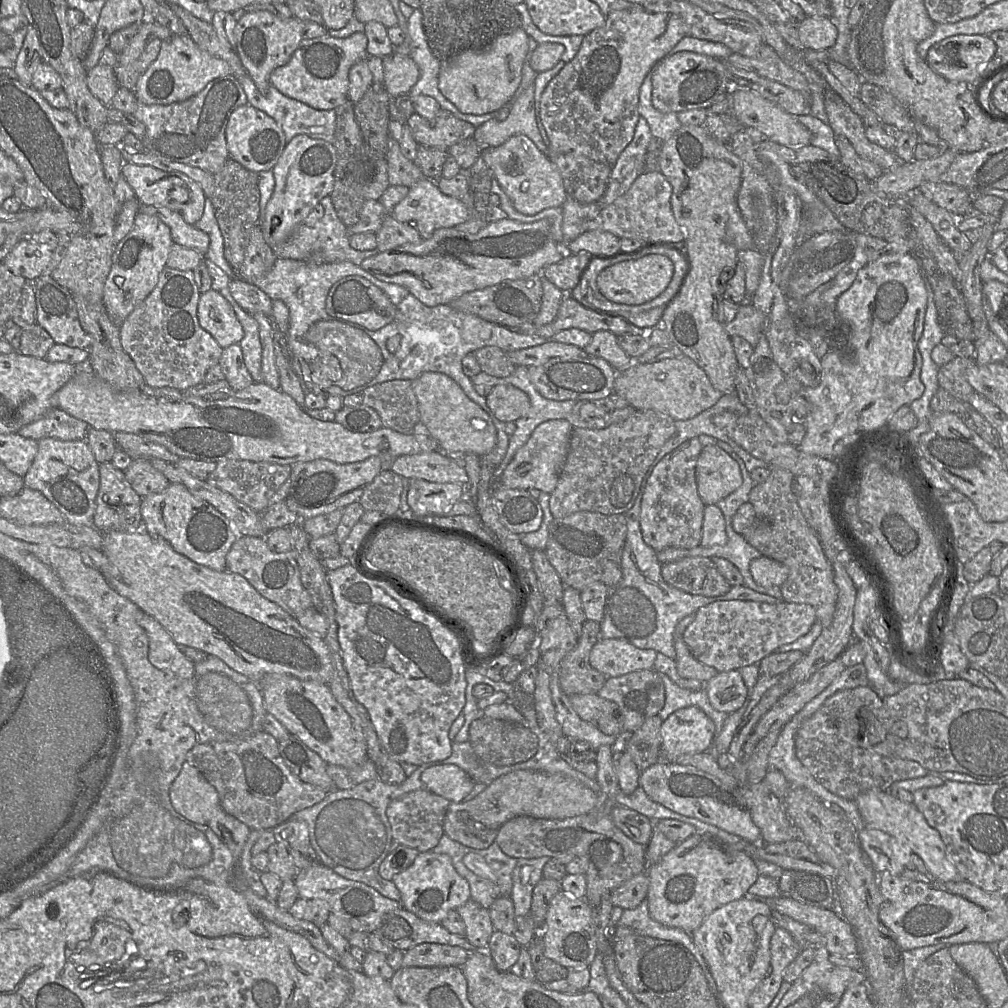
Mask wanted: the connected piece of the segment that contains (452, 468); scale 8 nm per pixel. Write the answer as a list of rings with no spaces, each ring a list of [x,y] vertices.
[[[442,451],[399,456],[390,463],[390,470],[407,479],[418,478],[435,483],[466,485],[469,480],[463,465]]]

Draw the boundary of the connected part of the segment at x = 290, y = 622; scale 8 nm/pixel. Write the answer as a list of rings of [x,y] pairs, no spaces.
[[[144,530],[108,532],[104,534],[101,551],[111,563],[106,569],[106,580],[110,586],[154,617],[178,645],[187,645],[216,656],[255,682],[268,674],[284,674],[328,685],[332,664],[323,638],[302,627],[280,606],[260,595],[242,575],[197,564],[176,552],[166,540],[151,536]]]

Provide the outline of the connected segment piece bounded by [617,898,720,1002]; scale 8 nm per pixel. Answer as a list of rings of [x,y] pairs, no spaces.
[[[647,898],[635,909],[626,909],[622,912],[617,926],[624,926],[633,929],[636,933],[661,940],[669,940],[685,946],[700,963],[705,974],[709,988],[713,995],[720,1002],[720,995],[716,982],[710,969],[699,949],[693,942],[691,934],[680,928],[665,926],[651,918]]]

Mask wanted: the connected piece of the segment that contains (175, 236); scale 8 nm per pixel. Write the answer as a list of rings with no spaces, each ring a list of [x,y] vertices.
[[[141,206],[140,210],[156,212],[161,221],[169,227],[173,243],[194,249],[205,256],[210,242],[206,232],[186,223],[179,213],[169,208]]]

